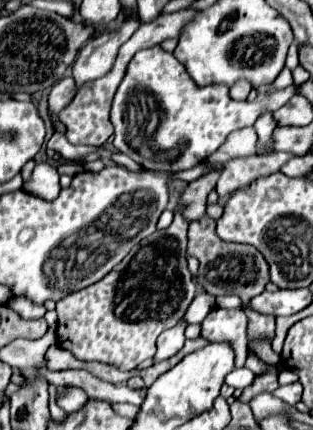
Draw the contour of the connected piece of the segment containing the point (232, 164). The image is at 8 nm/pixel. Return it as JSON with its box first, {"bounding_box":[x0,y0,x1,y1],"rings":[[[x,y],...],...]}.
{"bounding_box":[217,151,293,197],"rings":[[[277,151],[277,153],[267,155],[267,157],[249,155],[249,157],[239,157],[239,159],[227,161],[223,165],[221,177],[217,181],[219,197],[229,197],[231,191],[237,191],[237,189],[249,185],[257,177],[271,175],[271,173],[279,171],[279,167],[283,163],[287,163],[291,157],[293,157],[291,153],[279,153]]]}

